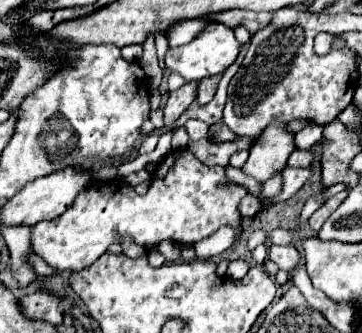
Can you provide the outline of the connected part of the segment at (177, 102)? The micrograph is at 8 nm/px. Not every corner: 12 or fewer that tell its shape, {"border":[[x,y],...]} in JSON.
{"border":[[196,84],[170,92],[164,106],[164,126],[170,128],[196,100]]}

